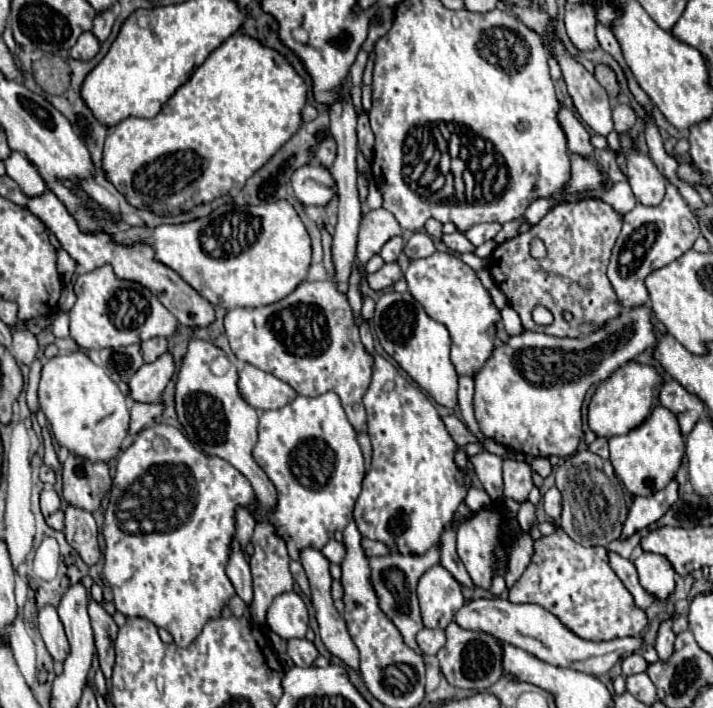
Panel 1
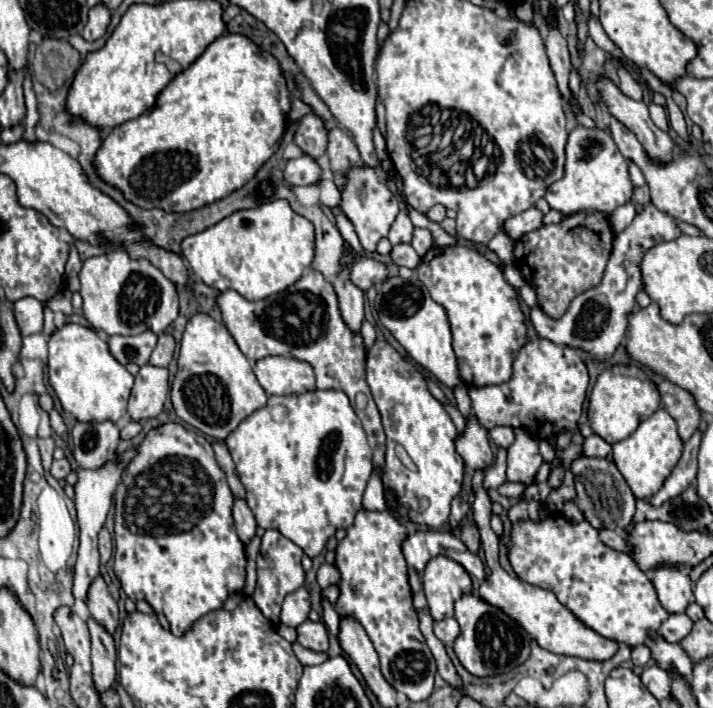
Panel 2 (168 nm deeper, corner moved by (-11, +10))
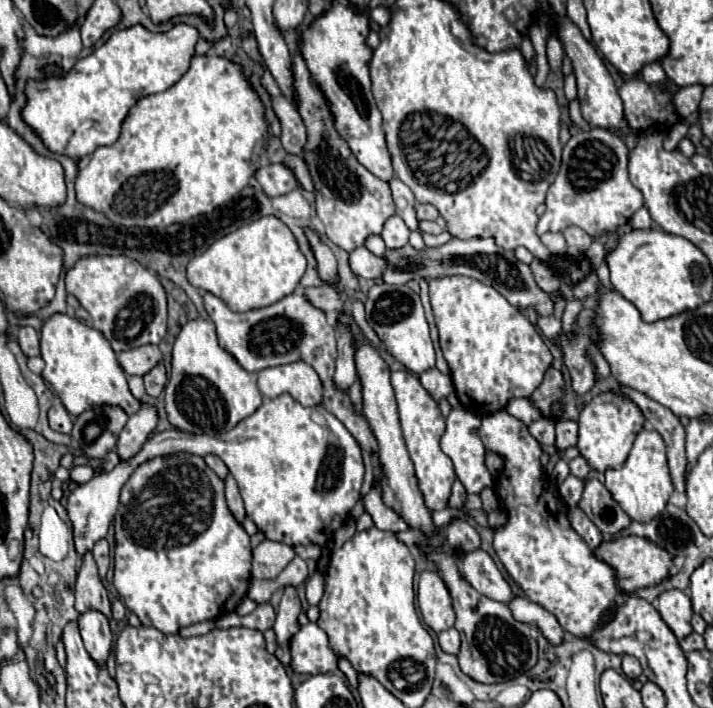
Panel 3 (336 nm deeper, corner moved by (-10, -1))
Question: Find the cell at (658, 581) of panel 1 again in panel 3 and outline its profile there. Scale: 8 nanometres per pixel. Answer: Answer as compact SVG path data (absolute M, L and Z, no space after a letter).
M669 589L663 591L657 597L657 611L661 615L661 619L669 625L669 629L677 635L677 639L683 639L685 635L691 633L691 615L693 615L693 607L691 607L691 599L679 591L679 589Z

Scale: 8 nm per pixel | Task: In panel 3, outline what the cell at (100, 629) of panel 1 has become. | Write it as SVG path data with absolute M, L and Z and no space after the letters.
M87 553L83 557L83 563L81 563L81 569L77 575L75 597L77 597L75 609L79 613L95 609L95 611L101 611L103 615L107 615L107 619L111 619L111 605L107 599L107 591L99 579L97 565L95 565L91 553Z

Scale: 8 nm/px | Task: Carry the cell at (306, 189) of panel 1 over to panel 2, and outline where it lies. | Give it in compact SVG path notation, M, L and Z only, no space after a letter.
M310 156L286 160L286 166L282 172L284 172L284 180L292 186L308 186L320 180L320 166Z

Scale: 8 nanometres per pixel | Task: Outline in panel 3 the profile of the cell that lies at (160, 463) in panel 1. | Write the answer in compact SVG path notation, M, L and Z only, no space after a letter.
M179 453L179 461L183 465L187 465L187 469L167 469L163 457L155 457L153 461L147 461L141 467L137 467L135 473L131 475L131 479L127 481L125 491L121 491L119 509L117 509L117 515L115 515L115 521L113 521L113 525L115 525L115 577L113 577L113 585L119 591L119 595L123 597L123 603L127 605L127 609L133 611L141 619L143 625L155 627L155 629L159 629L163 633L179 633L179 629L189 627L193 623L201 623L201 621L213 619L225 609L227 609L227 613L235 611L237 605L241 603L241 599L247 595L249 581L251 581L251 545L249 545L249 535L245 533L245 529L239 523L235 523L231 511L227 509L225 483L213 471L209 471L209 467L205 465L203 457L199 457L199 455Z

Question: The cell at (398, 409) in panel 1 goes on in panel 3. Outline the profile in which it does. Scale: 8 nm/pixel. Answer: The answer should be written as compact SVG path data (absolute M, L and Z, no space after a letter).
M393 371L391 373L391 385L395 389L395 399L399 407L399 419L401 429L405 437L405 445L409 451L409 457L415 465L415 477L419 481L419 489L423 493L425 507L429 511L439 511L447 507L447 499L451 495L451 485L457 479L451 459L441 451L441 435L445 431L445 419L433 401L433 397L423 389L419 379L411 371Z

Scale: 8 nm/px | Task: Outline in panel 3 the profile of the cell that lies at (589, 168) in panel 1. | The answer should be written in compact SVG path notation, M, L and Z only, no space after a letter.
M607 129L579 131L573 135L563 147L561 171L547 193L547 211L539 217L537 235L565 231L567 227L577 225L591 237L599 237L629 223L633 213L643 207L643 195L629 181L627 155L627 145Z

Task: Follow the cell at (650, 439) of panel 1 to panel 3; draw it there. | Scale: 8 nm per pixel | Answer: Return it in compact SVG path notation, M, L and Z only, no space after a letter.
M643 429L637 435L633 449L627 461L623 463L623 467L605 471L605 487L611 491L613 499L623 507L623 511L633 521L649 521L657 517L665 509L669 495L675 491L671 483L671 473L667 467L667 453L665 453L663 437L657 431Z

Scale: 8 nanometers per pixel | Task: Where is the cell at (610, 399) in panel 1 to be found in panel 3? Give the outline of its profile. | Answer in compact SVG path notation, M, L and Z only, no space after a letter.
M613 391L599 393L581 411L579 443L577 443L579 453L597 471L605 471L609 467L613 467L613 469L621 467L631 451L631 445L633 445L637 433L643 429L643 423L645 423L643 413L639 411L639 407L635 407L635 403L631 403L631 399L627 399L625 395L613 393Z

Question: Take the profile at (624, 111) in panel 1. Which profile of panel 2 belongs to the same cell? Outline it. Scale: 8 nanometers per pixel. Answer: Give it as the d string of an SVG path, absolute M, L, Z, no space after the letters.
M616 64L616 66L618 66L618 76L620 76L620 90L632 100L642 100L644 98L642 84L626 68L622 68L622 64Z

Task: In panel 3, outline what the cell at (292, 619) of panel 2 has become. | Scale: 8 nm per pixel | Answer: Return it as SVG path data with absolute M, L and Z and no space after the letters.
M285 587L279 611L277 611L277 621L273 625L273 631L277 635L279 645L287 645L291 641L291 635L299 631L299 613L301 613L301 601L297 597L295 587Z

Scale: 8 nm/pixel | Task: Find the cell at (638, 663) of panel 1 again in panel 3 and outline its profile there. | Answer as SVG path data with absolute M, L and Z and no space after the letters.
M625 655L625 657L623 657L623 673L625 673L629 679L637 679L637 677L643 673L643 669L641 669L641 665L639 665L639 661L637 661L635 657Z

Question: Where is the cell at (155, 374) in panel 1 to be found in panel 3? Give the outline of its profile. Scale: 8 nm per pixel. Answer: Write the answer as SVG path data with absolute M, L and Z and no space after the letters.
M141 401L141 409L129 417L129 421L125 423L125 427L119 435L117 451L119 451L121 459L133 457L141 449L141 445L147 441L147 437L155 431L157 421L159 421L157 407L147 401Z

